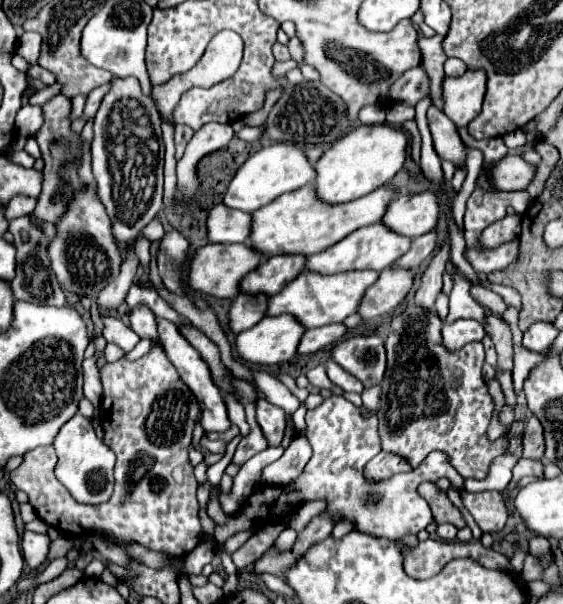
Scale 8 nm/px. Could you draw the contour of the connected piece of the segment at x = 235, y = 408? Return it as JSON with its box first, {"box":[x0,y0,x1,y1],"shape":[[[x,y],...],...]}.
{"box":[225,396,249,436],"shape":[[[225,396],[225,404],[227,404],[227,414],[229,414],[229,420],[239,426],[241,430],[241,436],[247,436],[249,434],[249,424],[245,420],[245,410],[243,406],[235,400],[235,396]]]}

